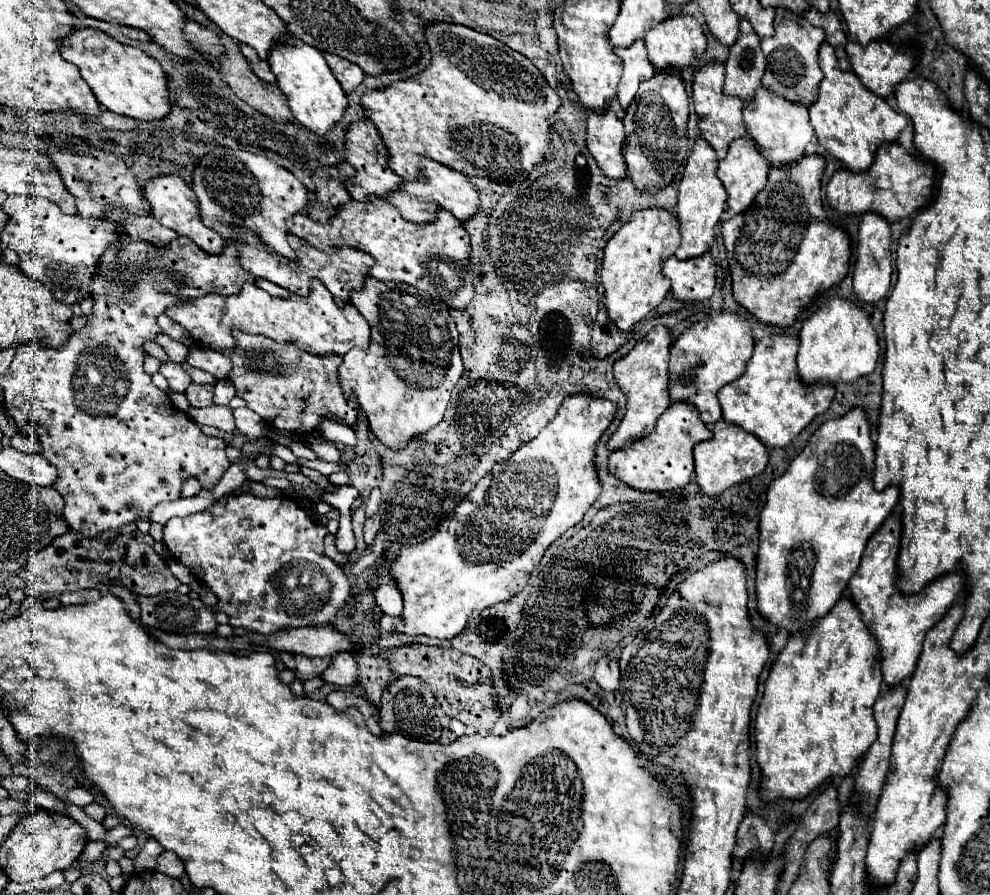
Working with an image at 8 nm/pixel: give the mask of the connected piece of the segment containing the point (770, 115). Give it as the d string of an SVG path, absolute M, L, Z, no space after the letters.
M756 90L756 98L744 106L744 122L748 134L754 138L762 156L772 166L788 166L800 160L814 138L814 130L808 118L808 106L800 106L800 102L788 102L788 98L780 98L780 94L772 94L772 90Z

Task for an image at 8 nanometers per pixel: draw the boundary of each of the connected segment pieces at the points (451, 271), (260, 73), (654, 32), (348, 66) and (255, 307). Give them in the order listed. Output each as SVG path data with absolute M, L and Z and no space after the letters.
M370 198L370 202L350 200L338 210L330 224L318 224L304 214L296 214L288 228L294 236L310 242L318 250L350 246L368 252L376 258L369 276L410 284L428 292L432 298L440 298L450 308L464 310L474 298L470 236L462 222L452 218L446 210L438 210L438 218L432 224L412 224L404 220L392 204L380 198Z
M240 44L240 50L242 50L242 54L246 56L252 72L254 72L260 80L264 80L264 82L268 82L268 84L276 84L276 78L274 78L272 70L268 68L268 62L262 62L262 60L258 58L258 54L256 54L250 46L246 46L246 44Z
M674 14L660 22L660 26L648 30L644 42L650 62L660 72L670 66L678 70L690 66L706 48L702 24L694 16L684 14Z
M324 54L324 58L326 58L328 66L332 68L336 80L340 82L340 86L344 88L346 94L350 94L356 86L362 84L362 80L364 80L364 72L360 70L360 66L348 62L348 60L344 60L344 58L336 56L336 54Z
M312 280L312 290L308 298L292 294L290 300L274 298L268 292L262 292L256 284L244 284L242 292L236 296L218 296L210 293L202 298L194 298L188 304L174 304L166 316L182 324L190 336L202 348L212 350L230 350L234 346L232 328L238 326L248 334L262 334L272 340L292 342L298 346L310 346L308 352L314 354L340 354L344 356L350 348L368 348L370 326L362 318L362 314L354 306L338 308L332 294L320 284L320 280Z

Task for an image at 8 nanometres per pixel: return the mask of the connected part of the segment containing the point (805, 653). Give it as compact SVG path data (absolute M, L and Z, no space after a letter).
M842 598L836 606L816 622L806 634L788 638L786 648L770 668L764 686L764 698L758 708L754 734L756 734L756 760L762 770L760 794L762 802L776 802L778 798L802 800L826 780L852 774L862 756L876 740L876 722L872 706L880 696L880 652L876 640L866 630L858 608L850 598Z

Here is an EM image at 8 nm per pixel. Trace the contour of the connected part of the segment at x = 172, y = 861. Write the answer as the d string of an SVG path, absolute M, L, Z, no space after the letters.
M162 852L158 856L158 864L156 864L154 870L162 872L162 874L166 874L170 878L180 878L184 874L184 866L182 866L180 858L176 854L172 854L172 852Z

